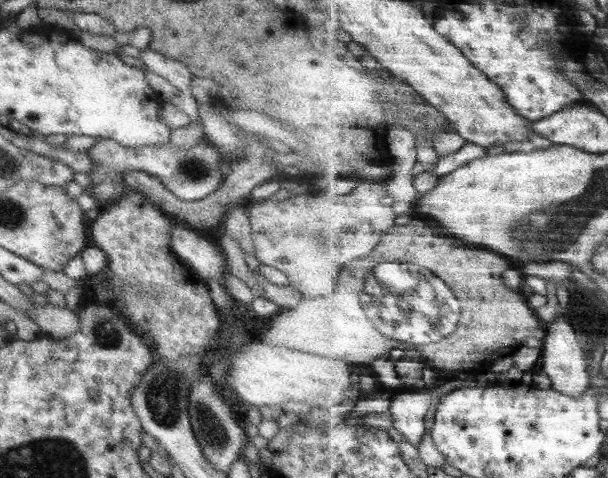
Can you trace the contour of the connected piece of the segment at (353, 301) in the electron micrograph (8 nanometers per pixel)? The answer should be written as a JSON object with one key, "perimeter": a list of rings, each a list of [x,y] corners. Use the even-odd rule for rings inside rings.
{"perimeter":[[[357,260],[355,264],[348,264],[342,272],[341,288],[339,294],[331,296],[303,299],[297,308],[282,308],[273,316],[273,326],[259,337],[259,341],[271,346],[297,349],[314,355],[329,358],[340,358],[354,364],[367,364],[375,362],[381,354],[389,352],[391,348],[403,348],[403,342],[387,338],[383,332],[377,330],[373,324],[351,324],[351,322],[365,322],[357,320],[367,316],[361,294],[367,282],[359,282],[359,278],[367,278],[375,266],[367,266],[367,260]]]}

